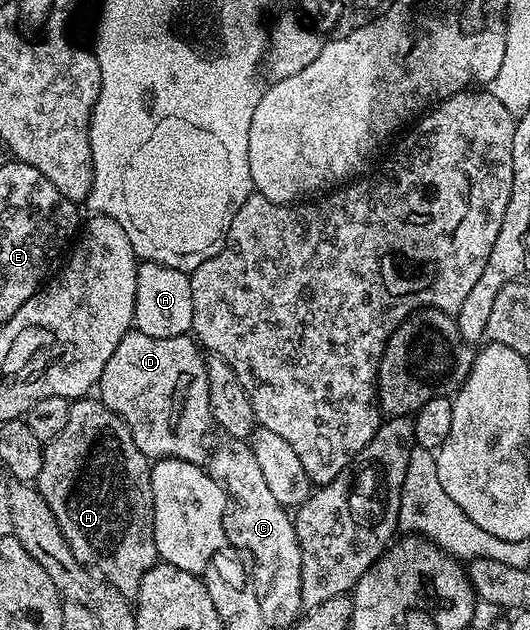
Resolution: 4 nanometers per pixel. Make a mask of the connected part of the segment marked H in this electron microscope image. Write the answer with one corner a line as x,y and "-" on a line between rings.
81,397
71,404
66,427
52,440
44,443
42,469
34,481
40,496
50,505
50,513
58,521
66,537
66,545
81,565
96,572
129,601
135,600
142,577
158,561
154,541
154,493
152,463
134,445
130,429
105,403
96,397

